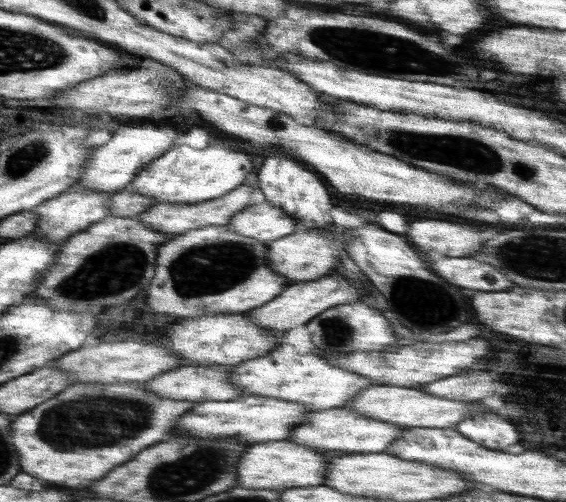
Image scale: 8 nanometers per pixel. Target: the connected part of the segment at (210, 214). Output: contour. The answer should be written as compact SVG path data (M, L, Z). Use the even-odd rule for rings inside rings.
M243 184L243 187L235 187L235 191L231 191L231 195L222 195L223 199L215 198L207 203L157 203L149 210L143 211L137 218L143 224L149 224L155 230L163 233L183 233L189 229L193 230L207 225L225 225L230 223L231 218L239 214L239 211L253 205L251 195L253 195L253 189L247 187L247 184Z

